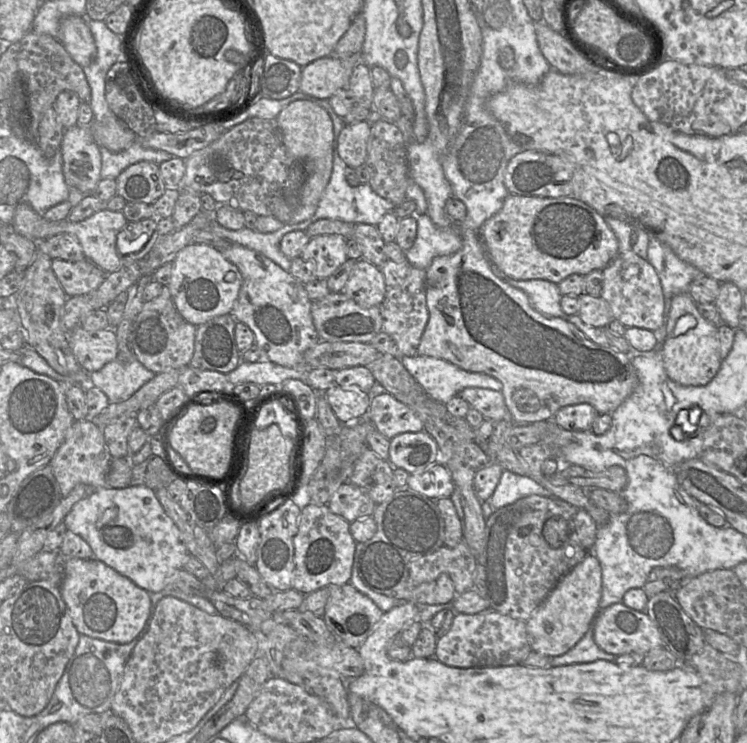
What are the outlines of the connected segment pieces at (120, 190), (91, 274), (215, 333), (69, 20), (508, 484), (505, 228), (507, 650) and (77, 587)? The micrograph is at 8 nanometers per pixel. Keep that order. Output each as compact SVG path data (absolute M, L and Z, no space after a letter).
M149 161L130 165L116 178L116 194L128 203L152 205L166 189L159 165Z
M52 259L52 269L68 297L96 290L108 275L88 259L77 262Z
M231 313L197 326L190 366L228 374L238 367L242 354L235 340L236 319Z
M69 16L61 21L58 40L81 67L89 66L97 56L94 38L86 17Z
M503 470L493 494L486 502L496 511L530 495L558 498L532 478Z
M509 193L505 198L500 210L485 220L478 231L491 264L494 267L499 268L508 277L516 280L545 279L558 284L571 274L580 274L585 276L593 270L604 269L619 254L618 239L606 223L604 217L601 216L591 206L572 195L559 197L540 197L515 195Z
M487 609L476 614L456 613L449 631L438 638L434 657L451 667L504 667L522 663L531 650L526 621Z
M95 558L63 560L61 595L81 635L117 644L127 644L140 634L151 607L146 590Z

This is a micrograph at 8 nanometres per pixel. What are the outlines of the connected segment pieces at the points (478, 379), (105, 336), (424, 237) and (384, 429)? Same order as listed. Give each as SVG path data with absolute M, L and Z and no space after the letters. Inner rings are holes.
M416 354L400 357L400 361L426 394L443 404L465 388L502 389L499 380L483 373L465 371L443 359Z
M79 325L68 332L68 342L76 360L87 372L100 370L118 355L115 330L111 328L86 330Z
M427 213L416 216L416 219L415 241L405 251L412 267L425 270L435 257L453 254L461 248L462 237L456 226L439 227Z
M388 392L371 398L366 417L388 439L401 433L420 432L424 428L420 418Z

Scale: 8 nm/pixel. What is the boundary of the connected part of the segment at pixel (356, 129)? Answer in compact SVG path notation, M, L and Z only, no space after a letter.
M361 121L345 124L338 136L338 154L349 168L356 168L365 163L367 143L371 124Z

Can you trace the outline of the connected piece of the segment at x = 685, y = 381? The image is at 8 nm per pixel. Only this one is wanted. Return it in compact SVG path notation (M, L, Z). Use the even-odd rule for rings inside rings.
M688 292L674 296L666 318L666 338L662 344L665 371L674 382L683 386L707 385L721 366L718 328L703 318L697 303Z

